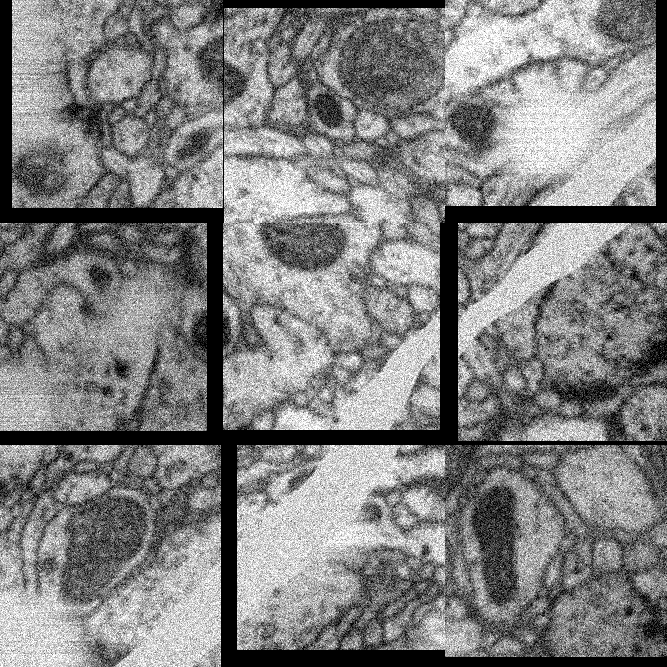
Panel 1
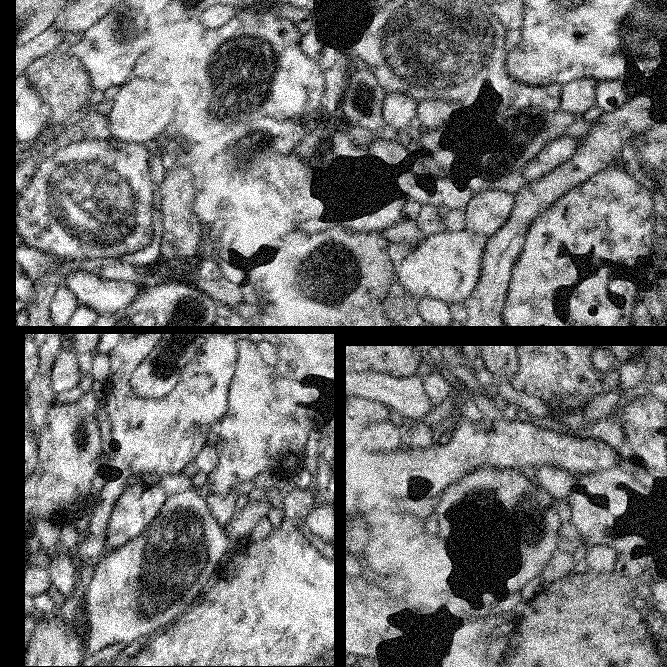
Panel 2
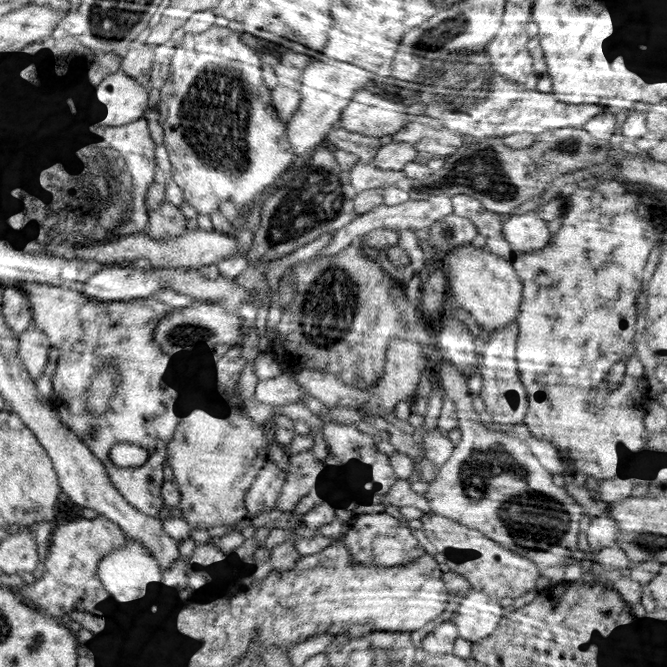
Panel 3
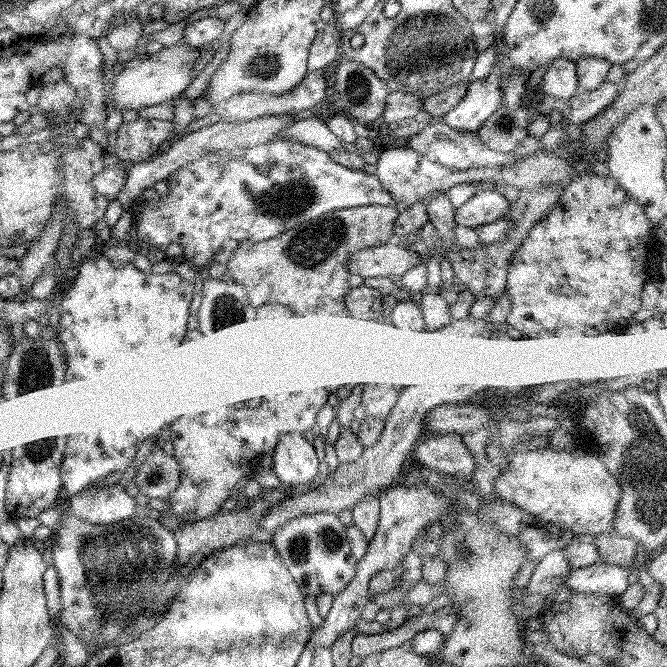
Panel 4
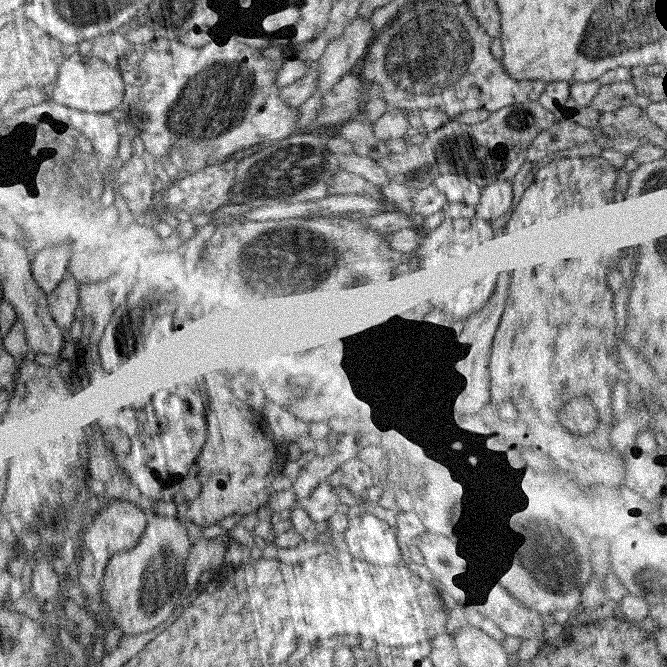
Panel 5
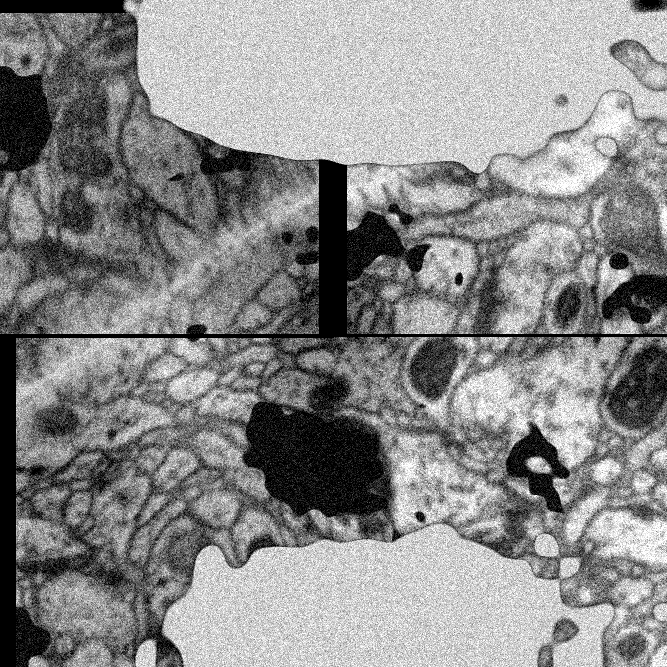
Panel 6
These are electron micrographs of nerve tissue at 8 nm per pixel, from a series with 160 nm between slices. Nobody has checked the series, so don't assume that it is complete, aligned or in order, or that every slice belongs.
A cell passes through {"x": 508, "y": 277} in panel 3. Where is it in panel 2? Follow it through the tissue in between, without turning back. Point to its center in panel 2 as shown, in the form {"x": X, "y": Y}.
{"x": 446, "y": 267}

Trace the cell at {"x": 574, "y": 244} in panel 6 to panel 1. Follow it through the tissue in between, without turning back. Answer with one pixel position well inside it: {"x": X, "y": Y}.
{"x": 189, "y": 412}

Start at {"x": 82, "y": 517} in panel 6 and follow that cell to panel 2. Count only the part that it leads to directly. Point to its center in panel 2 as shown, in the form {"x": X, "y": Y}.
{"x": 578, "y": 97}

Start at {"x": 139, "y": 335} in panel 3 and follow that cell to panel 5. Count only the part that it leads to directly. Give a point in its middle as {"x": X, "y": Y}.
{"x": 154, "y": 447}

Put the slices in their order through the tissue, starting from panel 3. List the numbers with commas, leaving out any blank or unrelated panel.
3, 5, 2, 1, 4, 6

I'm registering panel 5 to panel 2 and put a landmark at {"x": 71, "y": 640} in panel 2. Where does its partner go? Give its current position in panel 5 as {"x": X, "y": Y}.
{"x": 69, "y": 651}

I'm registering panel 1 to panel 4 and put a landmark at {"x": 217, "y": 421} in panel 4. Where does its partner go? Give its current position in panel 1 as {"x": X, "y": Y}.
{"x": 176, "y": 380}

